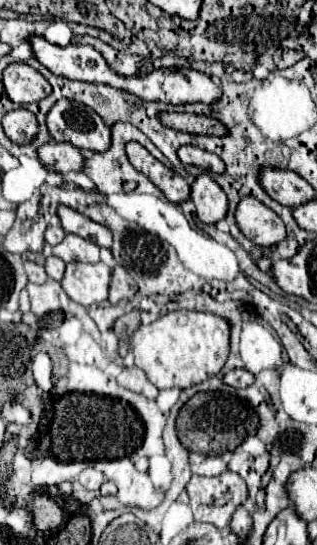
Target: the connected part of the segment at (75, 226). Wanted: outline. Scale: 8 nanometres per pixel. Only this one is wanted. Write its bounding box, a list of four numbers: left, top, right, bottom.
[57,206,111,248]

